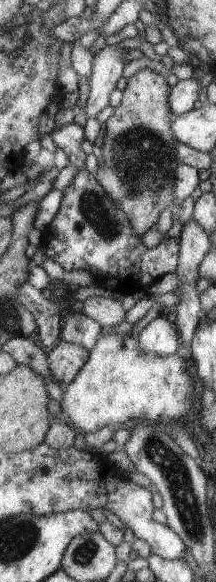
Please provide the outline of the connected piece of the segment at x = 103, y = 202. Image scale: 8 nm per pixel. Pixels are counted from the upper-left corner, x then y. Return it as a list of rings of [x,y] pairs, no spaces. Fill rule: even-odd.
[[[69,159],[77,167],[74,179],[64,189],[61,206],[42,232],[41,248],[66,271],[88,271],[96,284],[126,294],[146,290],[166,274],[178,269],[180,238],[163,237],[155,248],[142,243],[126,212],[113,202],[97,176],[85,170],[84,162]]]

